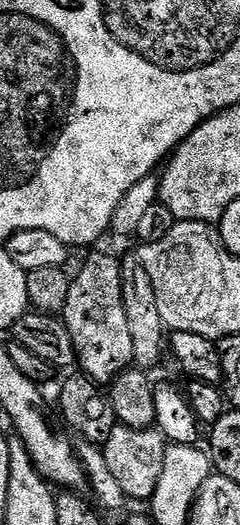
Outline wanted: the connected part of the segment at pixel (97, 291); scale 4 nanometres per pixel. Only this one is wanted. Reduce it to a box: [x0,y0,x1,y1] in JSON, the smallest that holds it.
[61,253,134,383]

